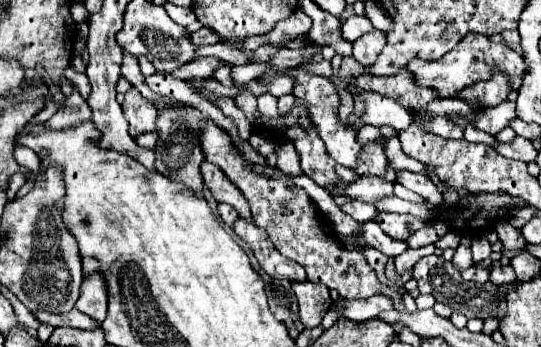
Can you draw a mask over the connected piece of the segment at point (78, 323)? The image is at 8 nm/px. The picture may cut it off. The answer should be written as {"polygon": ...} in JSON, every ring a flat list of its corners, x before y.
{"polygon":[[36,310,34,316,40,322,52,324,54,328,58,328,58,326,70,326,70,328,80,328,80,330,96,330,96,328,100,328,100,322,94,322,94,318,86,318,86,314,82,314,78,310,70,310,66,314,46,314,42,310]]}

